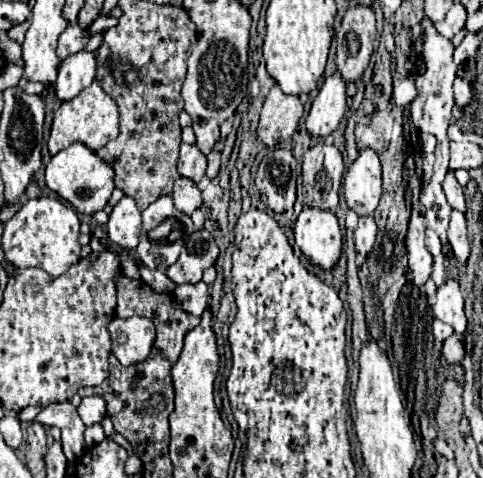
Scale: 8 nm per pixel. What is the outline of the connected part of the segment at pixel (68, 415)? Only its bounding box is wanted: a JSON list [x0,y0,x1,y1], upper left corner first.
[37,402,85,460]

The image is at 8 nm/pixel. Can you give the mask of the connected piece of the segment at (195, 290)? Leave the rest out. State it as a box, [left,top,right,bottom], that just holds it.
[175,282,209,316]

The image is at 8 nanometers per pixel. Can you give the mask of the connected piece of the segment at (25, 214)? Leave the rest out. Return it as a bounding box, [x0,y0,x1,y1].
[3,196,81,276]

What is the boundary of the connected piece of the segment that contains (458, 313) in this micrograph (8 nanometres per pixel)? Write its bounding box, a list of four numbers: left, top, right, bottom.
[433,280,465,332]

